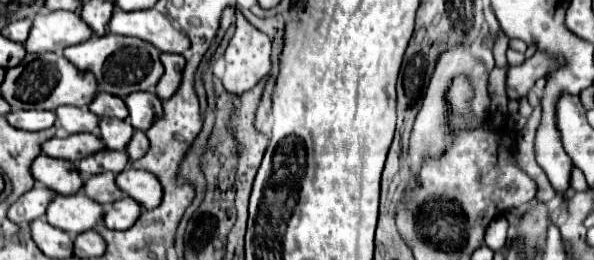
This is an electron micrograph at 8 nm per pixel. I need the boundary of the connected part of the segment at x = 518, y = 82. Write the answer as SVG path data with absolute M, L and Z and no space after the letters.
M534 53L534 57L526 59L520 67L508 67L508 73L506 73L508 99L520 101L526 95L526 91L534 87L538 77L544 77L558 65L560 65L560 59L554 59L546 53Z

